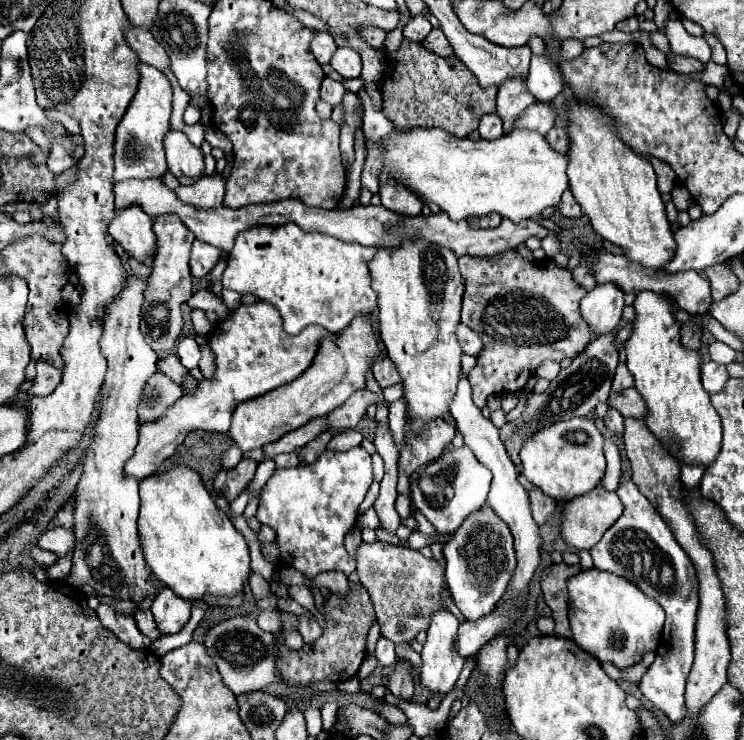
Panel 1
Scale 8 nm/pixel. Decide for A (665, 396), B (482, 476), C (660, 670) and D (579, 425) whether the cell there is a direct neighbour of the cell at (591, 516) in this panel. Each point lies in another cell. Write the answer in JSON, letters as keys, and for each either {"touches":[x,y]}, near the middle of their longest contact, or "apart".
{"A":"apart","B":"apart","C":{"touches":[614,521]},"D":{"touches":[583,494]}}

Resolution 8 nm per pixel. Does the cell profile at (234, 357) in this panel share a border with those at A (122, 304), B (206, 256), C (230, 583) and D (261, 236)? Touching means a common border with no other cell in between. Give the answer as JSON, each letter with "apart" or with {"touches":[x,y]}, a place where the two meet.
{"A":{"touches":[130,457]},"B":"apart","C":{"touches":[148,475]},"D":{"touches":[302,329]}}

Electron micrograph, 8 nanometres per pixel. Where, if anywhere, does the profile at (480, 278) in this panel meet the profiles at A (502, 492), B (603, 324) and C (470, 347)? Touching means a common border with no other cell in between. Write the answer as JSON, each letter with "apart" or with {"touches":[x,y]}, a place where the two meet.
{"A":{"touches":[471,394]},"B":{"touches":[582,315]},"C":{"touches":[477,333]}}

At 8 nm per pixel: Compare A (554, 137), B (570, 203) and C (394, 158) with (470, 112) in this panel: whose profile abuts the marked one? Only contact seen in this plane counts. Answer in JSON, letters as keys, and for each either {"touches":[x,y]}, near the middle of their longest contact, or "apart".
{"A":"apart","B":"apart","C":{"touches":[432,127]}}

